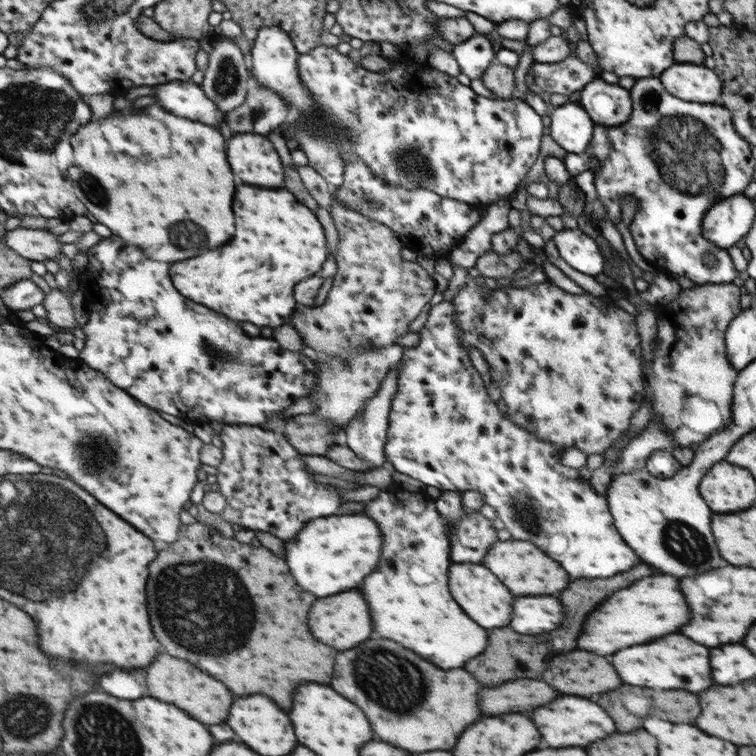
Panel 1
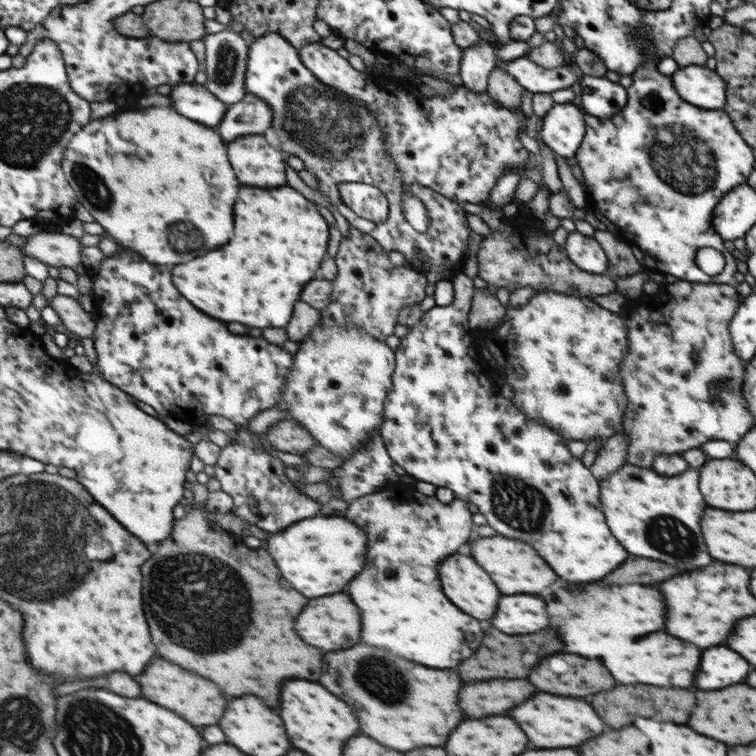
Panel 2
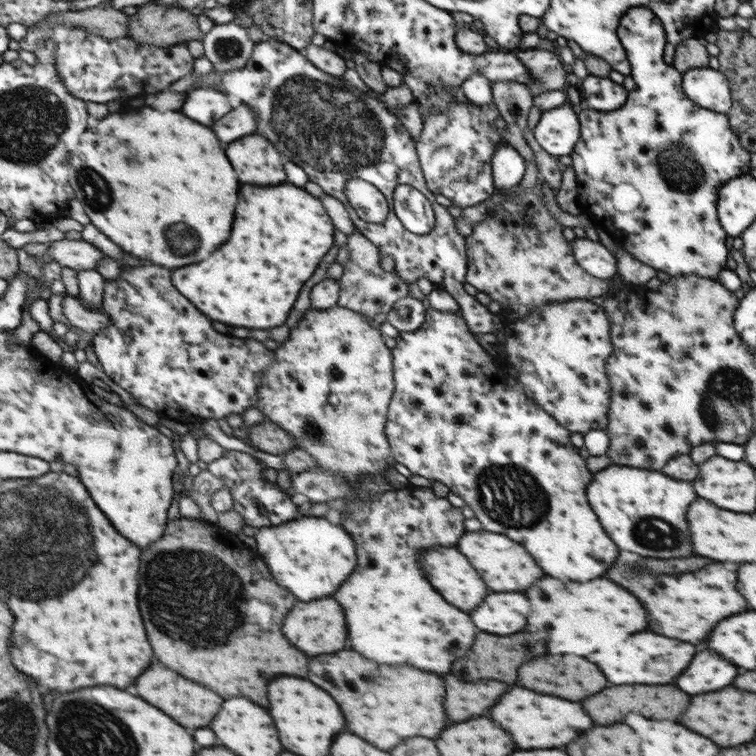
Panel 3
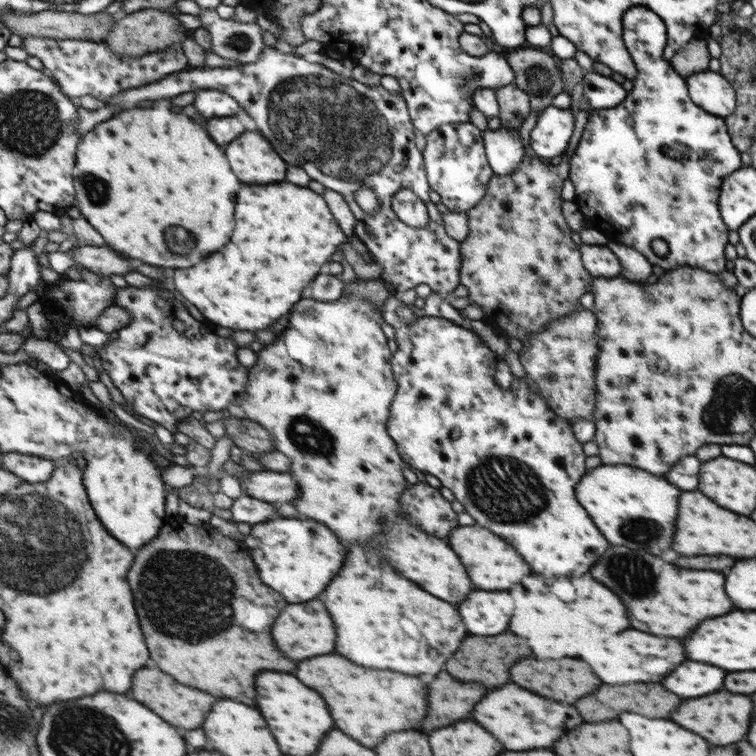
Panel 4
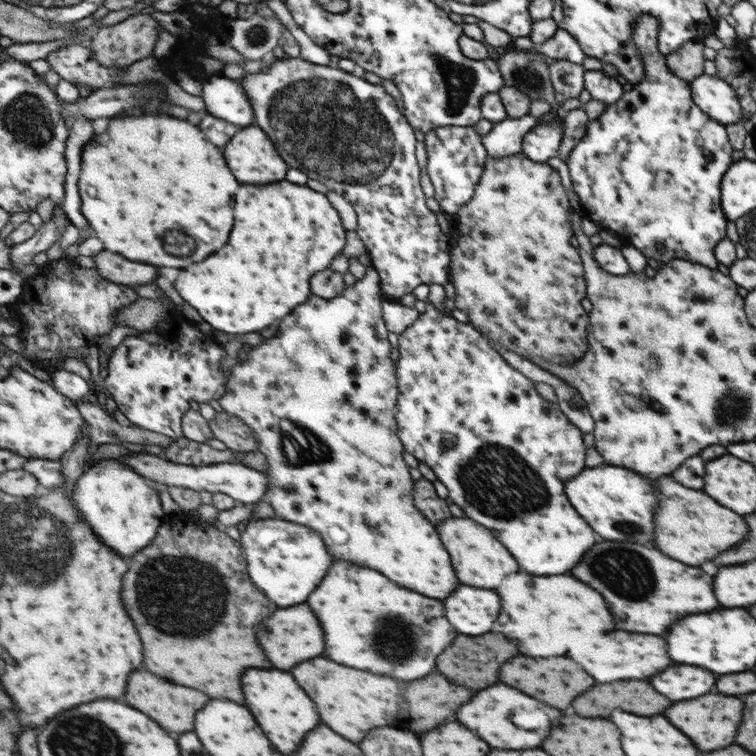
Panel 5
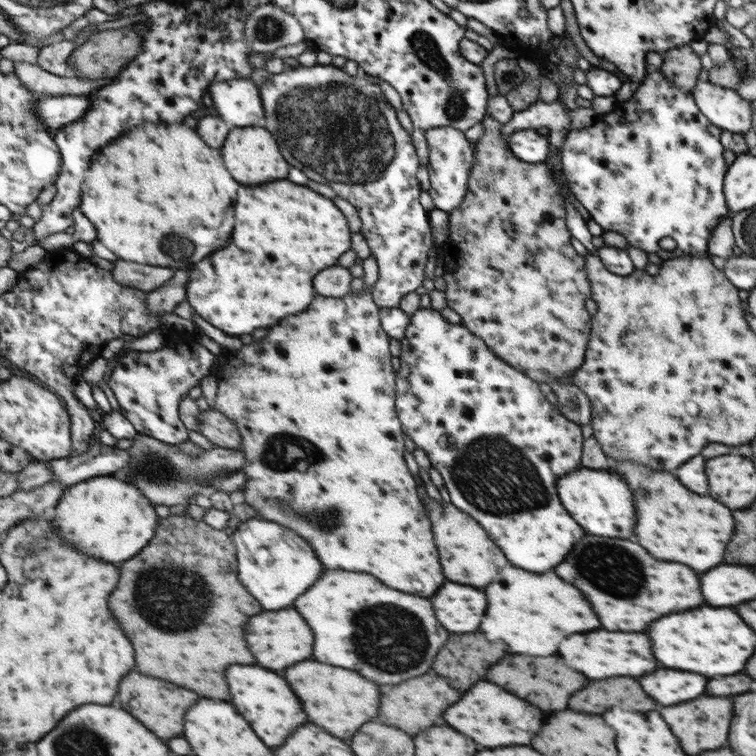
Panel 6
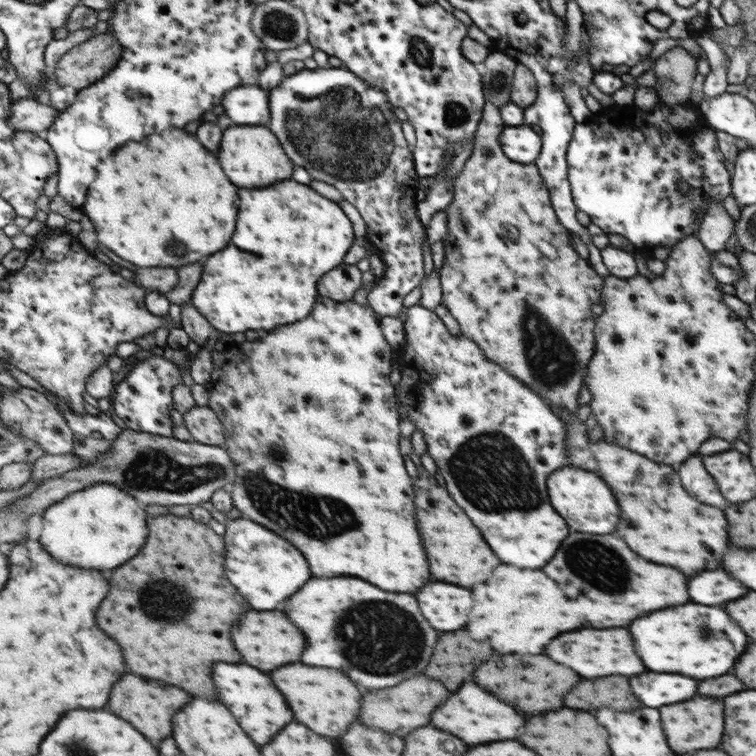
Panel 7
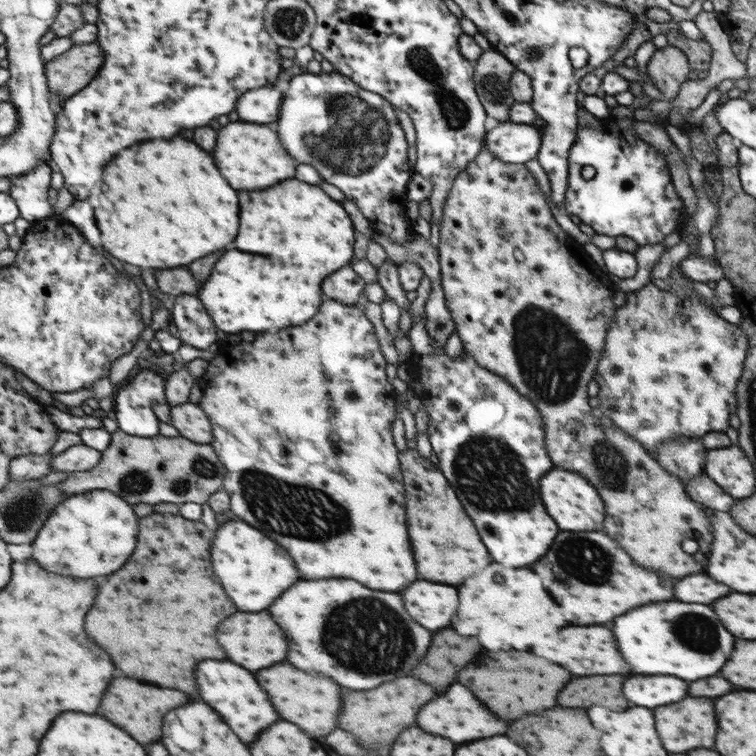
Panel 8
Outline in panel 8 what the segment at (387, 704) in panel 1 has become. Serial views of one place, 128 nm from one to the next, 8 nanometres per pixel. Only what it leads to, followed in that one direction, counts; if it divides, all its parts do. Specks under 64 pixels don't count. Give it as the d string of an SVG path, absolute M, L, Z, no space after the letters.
M287 662L269 666L255 674L265 694L269 694L269 702L273 702L273 708L277 710L277 714L281 714L283 720L297 722L297 726L301 726L301 730L305 730L305 734L309 734L311 738L325 736L335 728L335 714L339 708L339 686L335 682L329 682L329 678L317 674L295 670Z

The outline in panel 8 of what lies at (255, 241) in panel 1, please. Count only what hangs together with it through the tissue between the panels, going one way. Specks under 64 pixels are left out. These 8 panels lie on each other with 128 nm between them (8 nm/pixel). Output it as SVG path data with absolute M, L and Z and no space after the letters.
M291 178L277 186L269 186L265 192L241 192L241 234L237 234L235 246L237 252L227 252L221 258L199 296L205 300L209 314L221 330L231 334L245 330L265 332L271 328L297 326L315 316L321 304L321 280L345 266L353 256L353 226L343 208L321 188Z

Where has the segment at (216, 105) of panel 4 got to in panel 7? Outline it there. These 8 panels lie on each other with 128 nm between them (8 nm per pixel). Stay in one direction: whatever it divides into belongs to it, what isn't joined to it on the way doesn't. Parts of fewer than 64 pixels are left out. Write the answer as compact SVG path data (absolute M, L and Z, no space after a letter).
M241 86L241 90L233 90L229 94L229 102L225 102L227 114L235 124L265 124L269 120L267 92L257 86Z

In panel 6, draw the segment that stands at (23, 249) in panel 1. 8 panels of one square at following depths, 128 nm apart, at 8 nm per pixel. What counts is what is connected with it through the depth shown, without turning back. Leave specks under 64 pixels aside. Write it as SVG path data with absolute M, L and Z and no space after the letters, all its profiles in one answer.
M119 260L113 275L121 278L121 284L137 287L149 293L163 286L165 282L169 282L175 276L175 270L161 268L161 266L141 266L137 262Z

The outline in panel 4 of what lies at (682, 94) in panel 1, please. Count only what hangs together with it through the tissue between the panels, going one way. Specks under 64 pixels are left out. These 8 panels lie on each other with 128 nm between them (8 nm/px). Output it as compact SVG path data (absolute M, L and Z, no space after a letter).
M702 71L687 77L688 98L719 118L733 114L736 109L735 89L723 75Z

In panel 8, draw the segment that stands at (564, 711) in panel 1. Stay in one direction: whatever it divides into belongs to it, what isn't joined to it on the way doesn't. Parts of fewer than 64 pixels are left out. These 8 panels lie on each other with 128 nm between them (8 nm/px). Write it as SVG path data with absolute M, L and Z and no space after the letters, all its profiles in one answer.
M461 684L449 686L449 690L445 690L441 696L437 696L437 698L429 700L425 706L421 706L419 712L417 712L417 722L415 724L429 734L449 738L455 744L461 744L461 742L467 742L467 740L473 740L473 738L487 738L487 736L493 736L493 734L503 734L505 728L507 728L507 722L497 720L495 716L491 716L471 696L471 692Z

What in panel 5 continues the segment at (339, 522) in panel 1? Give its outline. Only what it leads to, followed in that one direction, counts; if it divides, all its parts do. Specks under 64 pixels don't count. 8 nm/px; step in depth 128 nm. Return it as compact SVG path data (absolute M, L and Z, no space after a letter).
M274 517L253 518L245 523L238 542L241 550L245 550L245 562L249 562L249 578L253 578L253 586L279 608L303 602L331 564L331 556L325 552L319 536L305 526Z

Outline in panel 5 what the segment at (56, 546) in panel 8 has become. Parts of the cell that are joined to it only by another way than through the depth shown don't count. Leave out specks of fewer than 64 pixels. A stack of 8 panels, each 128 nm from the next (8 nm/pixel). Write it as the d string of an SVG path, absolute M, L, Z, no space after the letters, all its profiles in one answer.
M121 458L100 459L88 466L75 483L71 498L73 506L81 512L83 520L101 542L127 559L156 540L166 516L158 490L149 486L145 476L127 466Z

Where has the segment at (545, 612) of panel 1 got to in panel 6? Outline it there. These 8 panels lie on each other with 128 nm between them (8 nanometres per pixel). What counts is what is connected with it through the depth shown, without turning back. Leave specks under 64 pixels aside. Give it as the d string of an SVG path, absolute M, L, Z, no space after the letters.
M445 582L445 586L441 586L441 590L437 590L429 602L433 602L433 614L437 614L437 622L441 622L441 626L445 626L449 632L477 630L485 608L483 592L453 582Z

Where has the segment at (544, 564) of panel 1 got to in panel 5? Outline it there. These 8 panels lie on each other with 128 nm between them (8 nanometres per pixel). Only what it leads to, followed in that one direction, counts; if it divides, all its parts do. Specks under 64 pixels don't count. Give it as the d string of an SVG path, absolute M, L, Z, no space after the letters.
M451 515L435 526L435 529L437 534L441 534L441 542L445 542L445 550L449 550L449 558L453 558L453 570L457 570L457 578L461 578L461 584L491 590L497 586L497 582L501 582L501 578L517 572L515 560L481 524L475 524L465 516Z

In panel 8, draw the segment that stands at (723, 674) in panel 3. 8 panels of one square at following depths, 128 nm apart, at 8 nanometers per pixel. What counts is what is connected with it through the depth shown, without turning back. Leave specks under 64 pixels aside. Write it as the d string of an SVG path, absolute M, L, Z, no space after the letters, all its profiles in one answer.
M631 676L625 680L625 698L637 706L665 706L685 696L687 684L673 676Z

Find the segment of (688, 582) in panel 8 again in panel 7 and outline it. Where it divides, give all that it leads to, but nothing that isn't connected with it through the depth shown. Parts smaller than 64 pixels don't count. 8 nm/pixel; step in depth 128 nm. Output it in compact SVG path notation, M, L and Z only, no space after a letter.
M707 570L689 578L689 600L701 604L723 604L727 600L739 598L745 592L745 586L729 578L723 570Z

